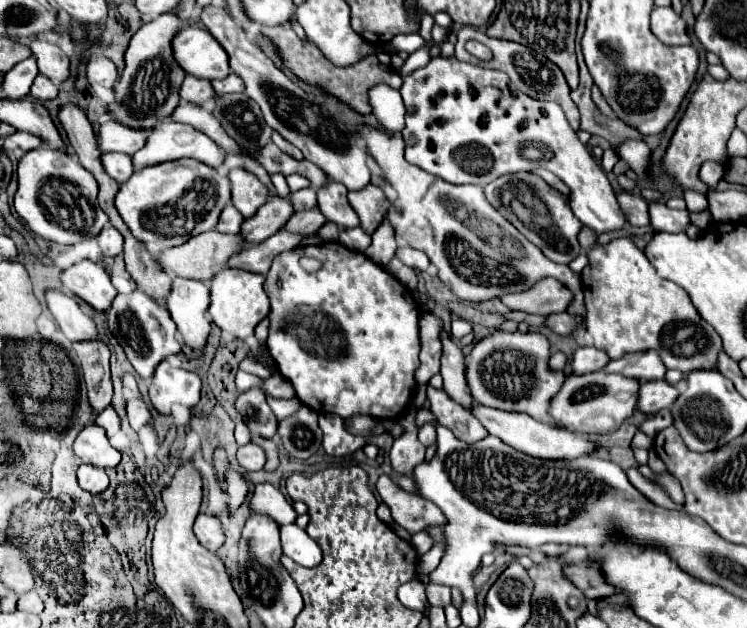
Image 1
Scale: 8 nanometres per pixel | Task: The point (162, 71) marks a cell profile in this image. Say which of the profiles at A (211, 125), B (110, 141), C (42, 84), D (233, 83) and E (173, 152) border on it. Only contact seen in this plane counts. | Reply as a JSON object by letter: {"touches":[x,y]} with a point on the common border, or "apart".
{"A":{"touches":[175,108]},"B":{"touches":[129,127]},"C":"apart","D":"apart","E":{"touches":[159,123]}}

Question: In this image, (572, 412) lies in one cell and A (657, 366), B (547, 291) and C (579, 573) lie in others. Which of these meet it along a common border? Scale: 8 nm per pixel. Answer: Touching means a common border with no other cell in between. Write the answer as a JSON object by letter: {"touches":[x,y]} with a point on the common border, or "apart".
{"A":{"touches":[621,374]},"B":"apart","C":"apart"}

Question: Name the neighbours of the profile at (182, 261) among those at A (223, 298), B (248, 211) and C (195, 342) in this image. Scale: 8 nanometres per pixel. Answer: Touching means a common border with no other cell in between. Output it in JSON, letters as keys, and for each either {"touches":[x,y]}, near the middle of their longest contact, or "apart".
{"A":{"touches":[216,273]},"B":"apart","C":{"touches":[191,278]}}

